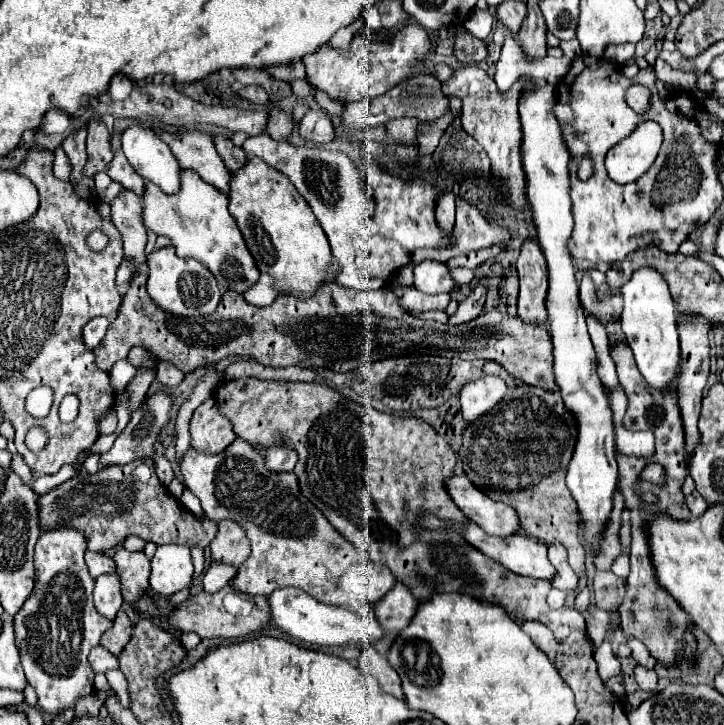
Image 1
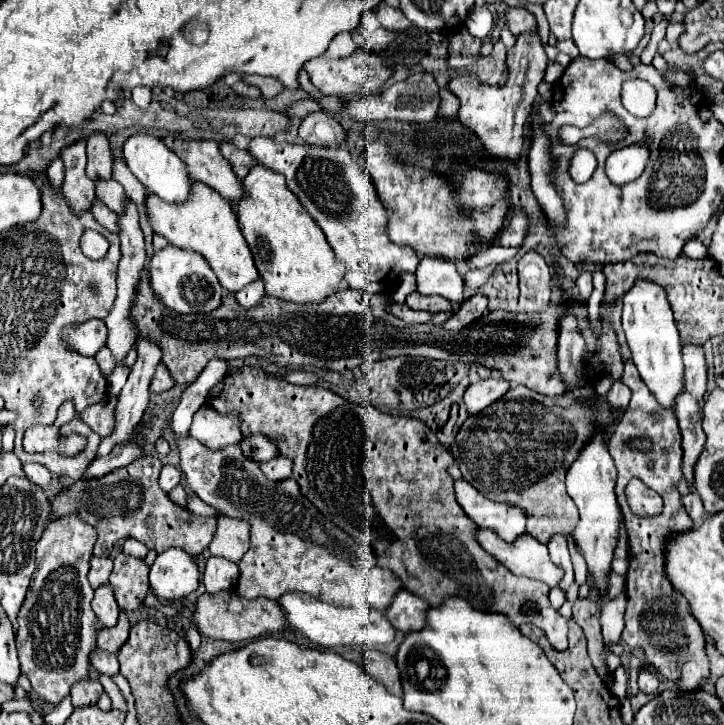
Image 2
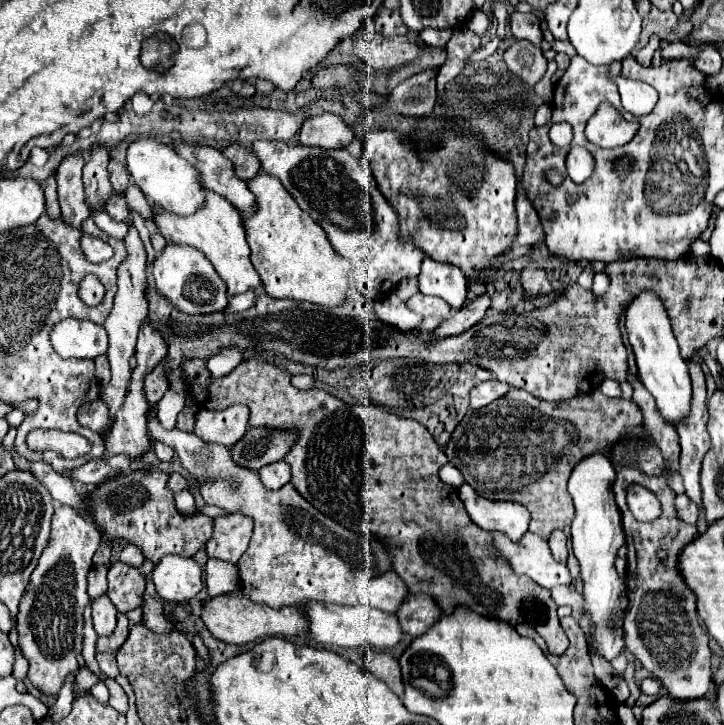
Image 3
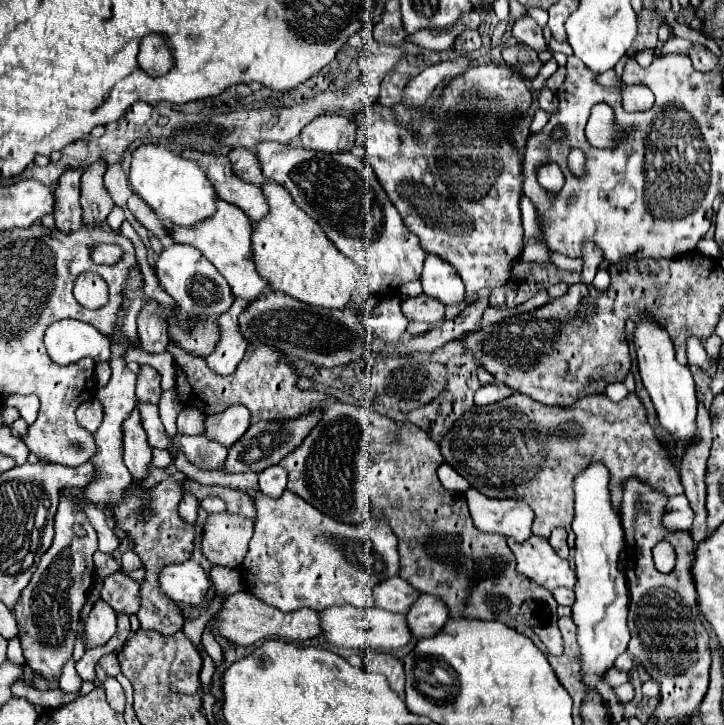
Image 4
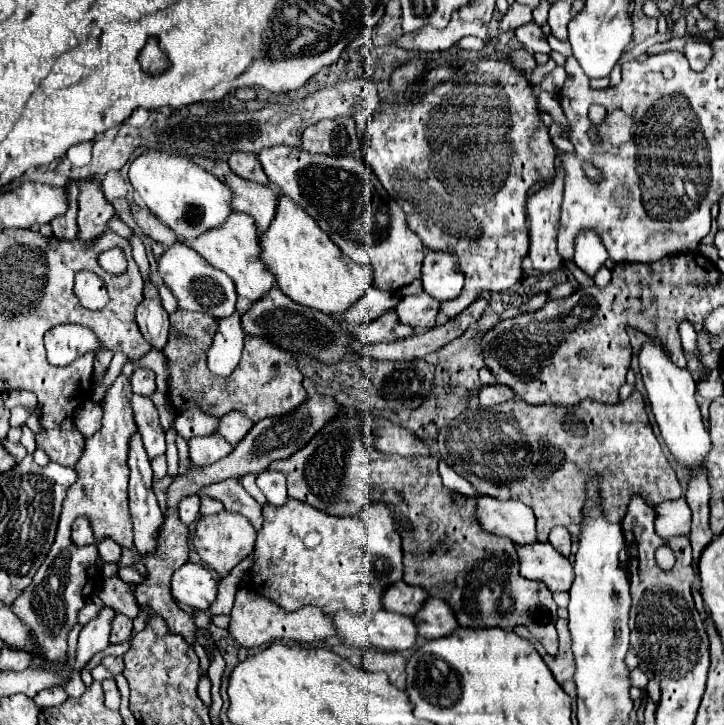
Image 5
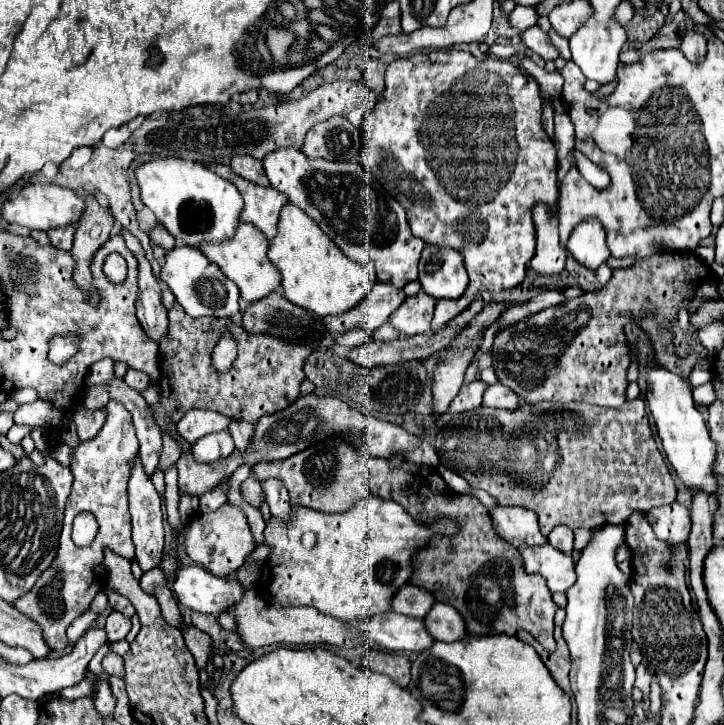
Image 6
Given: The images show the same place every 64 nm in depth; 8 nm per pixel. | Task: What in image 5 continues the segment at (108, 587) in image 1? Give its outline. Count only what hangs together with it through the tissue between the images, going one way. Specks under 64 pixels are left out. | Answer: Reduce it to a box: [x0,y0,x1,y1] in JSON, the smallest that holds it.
[74,606,112,670]

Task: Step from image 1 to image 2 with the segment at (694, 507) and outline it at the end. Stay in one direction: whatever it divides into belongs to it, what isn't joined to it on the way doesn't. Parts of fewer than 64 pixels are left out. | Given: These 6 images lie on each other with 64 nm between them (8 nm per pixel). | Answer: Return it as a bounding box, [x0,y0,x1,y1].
[682,492,704,522]

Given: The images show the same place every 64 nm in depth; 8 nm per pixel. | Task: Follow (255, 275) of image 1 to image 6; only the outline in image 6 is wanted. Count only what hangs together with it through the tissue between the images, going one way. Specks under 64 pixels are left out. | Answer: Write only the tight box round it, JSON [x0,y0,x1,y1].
[200,220,280,302]

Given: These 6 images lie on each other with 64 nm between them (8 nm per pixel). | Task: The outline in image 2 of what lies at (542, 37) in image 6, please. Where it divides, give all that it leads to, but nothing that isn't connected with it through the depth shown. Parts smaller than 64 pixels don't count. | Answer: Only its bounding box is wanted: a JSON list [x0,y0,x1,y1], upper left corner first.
[506,6,536,36]

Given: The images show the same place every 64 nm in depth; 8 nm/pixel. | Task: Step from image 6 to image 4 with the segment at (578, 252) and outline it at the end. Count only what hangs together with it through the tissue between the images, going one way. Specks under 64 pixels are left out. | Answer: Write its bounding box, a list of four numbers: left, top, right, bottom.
[582,242,602,284]

